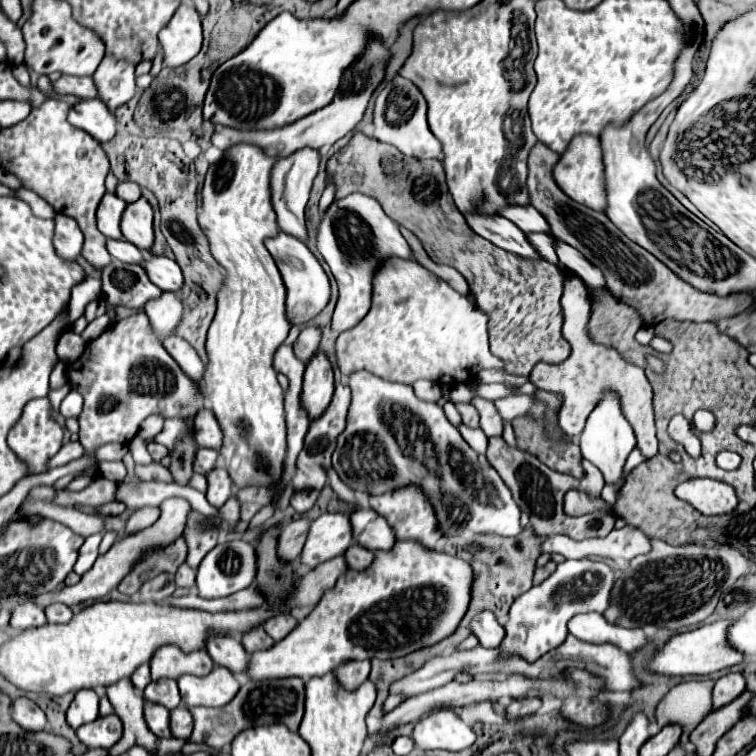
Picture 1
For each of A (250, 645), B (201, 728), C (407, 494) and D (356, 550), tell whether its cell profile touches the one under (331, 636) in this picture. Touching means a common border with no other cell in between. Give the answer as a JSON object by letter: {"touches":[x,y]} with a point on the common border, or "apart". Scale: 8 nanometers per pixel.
{"A":{"touches":[263,648]},"B":{"touches":[275,678]},"C":{"touches":[417,543]},"D":{"touches":[365,568]}}

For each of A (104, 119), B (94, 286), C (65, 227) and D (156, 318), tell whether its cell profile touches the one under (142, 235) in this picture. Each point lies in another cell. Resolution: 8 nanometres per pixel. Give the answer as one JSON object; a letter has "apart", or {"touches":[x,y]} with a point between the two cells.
{"A":"apart","B":"apart","C":"apart","D":"apart"}

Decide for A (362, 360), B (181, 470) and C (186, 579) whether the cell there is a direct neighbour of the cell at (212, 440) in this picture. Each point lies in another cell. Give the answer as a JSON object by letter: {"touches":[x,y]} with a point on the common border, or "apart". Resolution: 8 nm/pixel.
{"A":"apart","B":{"touches":[195,432]},"C":"apart"}

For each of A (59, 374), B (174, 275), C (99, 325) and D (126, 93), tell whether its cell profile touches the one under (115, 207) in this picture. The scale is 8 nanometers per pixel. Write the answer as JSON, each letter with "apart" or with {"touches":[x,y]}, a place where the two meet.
{"A":"apart","B":"apart","C":"apart","D":"apart"}

